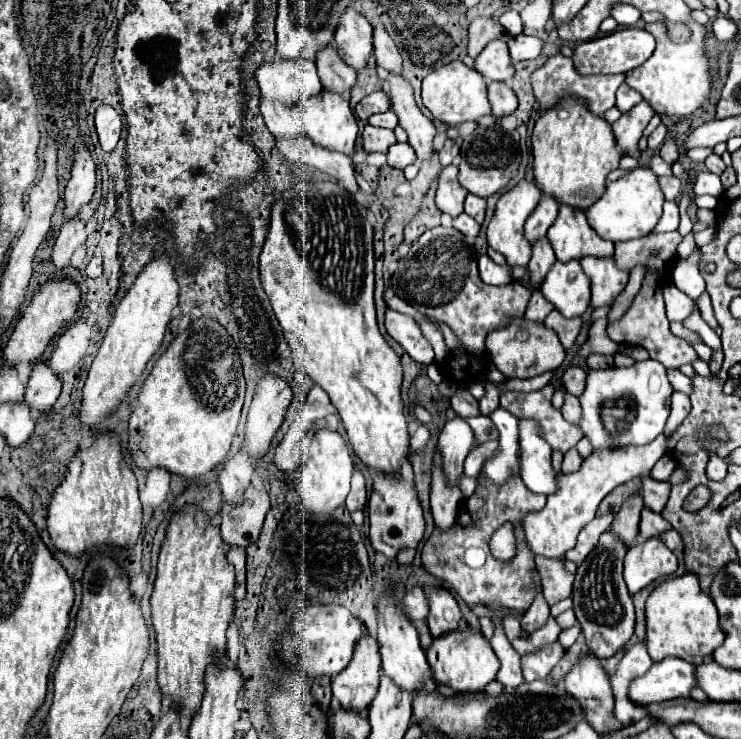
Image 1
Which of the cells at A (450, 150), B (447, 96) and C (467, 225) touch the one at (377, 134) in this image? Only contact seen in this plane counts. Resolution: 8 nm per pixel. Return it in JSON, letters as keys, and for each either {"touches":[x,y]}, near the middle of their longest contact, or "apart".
{"A":"apart","B":"apart","C":"apart"}

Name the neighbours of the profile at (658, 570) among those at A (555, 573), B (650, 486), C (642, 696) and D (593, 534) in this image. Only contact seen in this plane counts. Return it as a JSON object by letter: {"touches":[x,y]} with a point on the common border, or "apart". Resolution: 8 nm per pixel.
{"A":"apart","B":"apart","C":"apart","D":"apart"}

